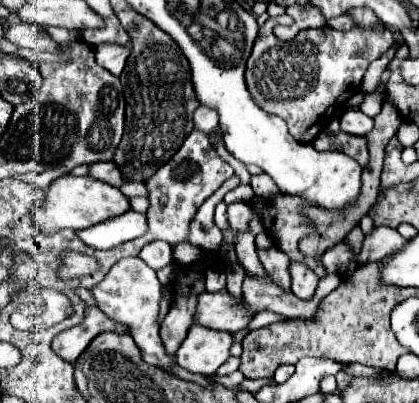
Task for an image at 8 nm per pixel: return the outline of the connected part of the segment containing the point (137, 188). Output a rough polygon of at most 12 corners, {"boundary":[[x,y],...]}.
{"boundary":[[126,182],[120,190],[128,198],[148,196],[142,182]]}

